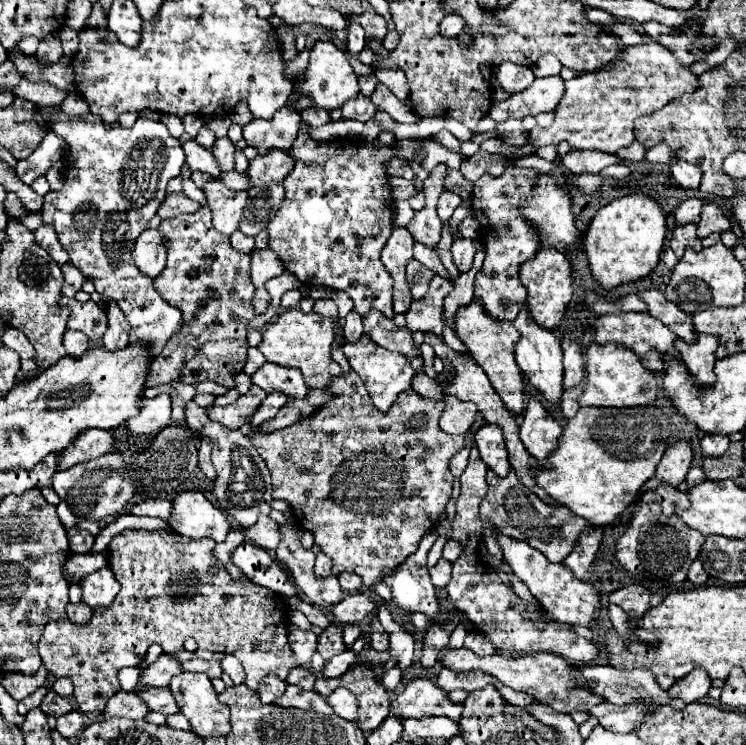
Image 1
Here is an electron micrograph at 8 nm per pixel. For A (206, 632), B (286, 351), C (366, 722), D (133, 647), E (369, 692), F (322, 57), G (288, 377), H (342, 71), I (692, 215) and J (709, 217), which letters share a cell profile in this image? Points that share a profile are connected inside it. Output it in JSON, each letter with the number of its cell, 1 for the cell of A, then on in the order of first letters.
{"A":1,"B":2,"C":3,"D":1,"E":3,"F":4,"G":5,"H":4,"I":6,"J":7}

